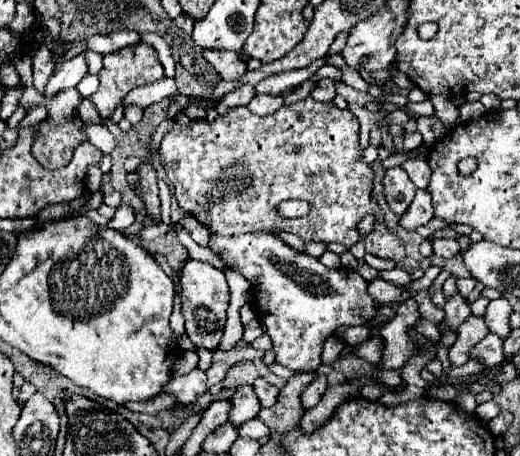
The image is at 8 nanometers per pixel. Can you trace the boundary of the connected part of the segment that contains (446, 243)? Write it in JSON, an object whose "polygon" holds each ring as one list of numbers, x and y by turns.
{"polygon":[[437,239,433,241,433,253,443,259,451,259,459,253,459,243,455,239]]}

